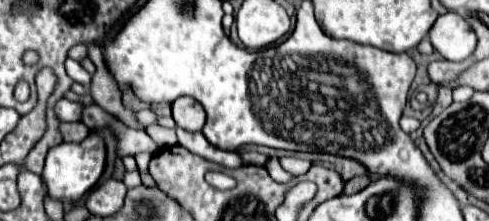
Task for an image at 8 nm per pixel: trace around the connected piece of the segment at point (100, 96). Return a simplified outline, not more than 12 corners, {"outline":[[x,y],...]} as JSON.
{"outline":[[87,43],[97,67],[90,86],[96,104],[126,126],[145,130],[123,106],[122,93],[98,44]]}

